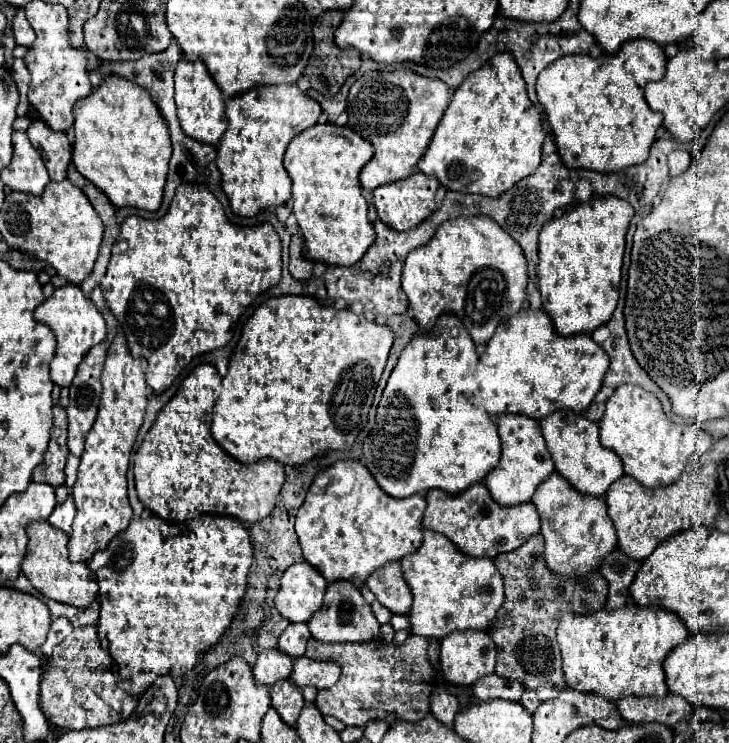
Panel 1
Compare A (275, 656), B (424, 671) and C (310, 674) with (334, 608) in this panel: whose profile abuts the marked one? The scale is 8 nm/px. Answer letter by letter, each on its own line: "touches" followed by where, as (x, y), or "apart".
A: apart
B: touches (342, 642)
C: apart

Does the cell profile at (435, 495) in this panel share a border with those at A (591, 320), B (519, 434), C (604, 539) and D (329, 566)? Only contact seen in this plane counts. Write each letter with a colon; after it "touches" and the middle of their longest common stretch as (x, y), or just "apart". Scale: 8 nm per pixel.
A: apart
B: touches (498, 502)
C: touches (537, 514)
D: touches (423, 511)

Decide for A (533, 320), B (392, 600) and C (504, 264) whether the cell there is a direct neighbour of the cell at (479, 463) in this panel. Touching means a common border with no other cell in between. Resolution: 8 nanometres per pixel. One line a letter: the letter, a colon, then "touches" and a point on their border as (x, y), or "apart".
A: touches (475, 390)
B: apart
C: touches (459, 320)

